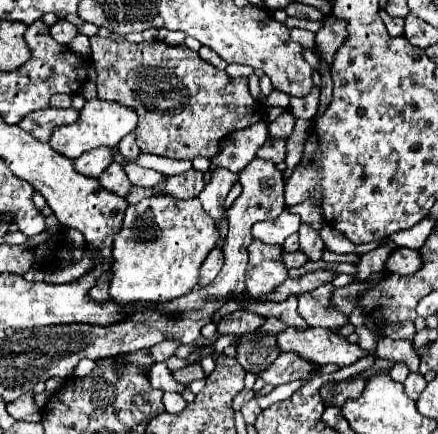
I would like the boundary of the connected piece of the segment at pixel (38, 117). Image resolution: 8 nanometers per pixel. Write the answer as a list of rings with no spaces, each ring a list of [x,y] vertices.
[[[43,109],[43,111],[33,111],[29,113],[25,119],[21,119],[21,123],[17,123],[21,129],[25,129],[27,133],[31,133],[37,141],[49,143],[51,133],[57,125],[71,125],[75,123],[75,119],[79,117],[79,111],[75,109]]]

